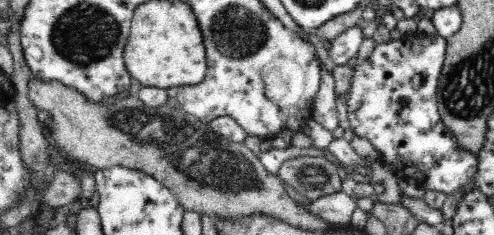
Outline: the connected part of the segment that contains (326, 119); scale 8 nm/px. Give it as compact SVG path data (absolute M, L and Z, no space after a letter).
M315 53L314 58L320 67L320 86L314 95L313 119L323 129L333 132L340 125L339 114L335 106L335 78L331 70L327 69L325 63L319 58L319 54Z

